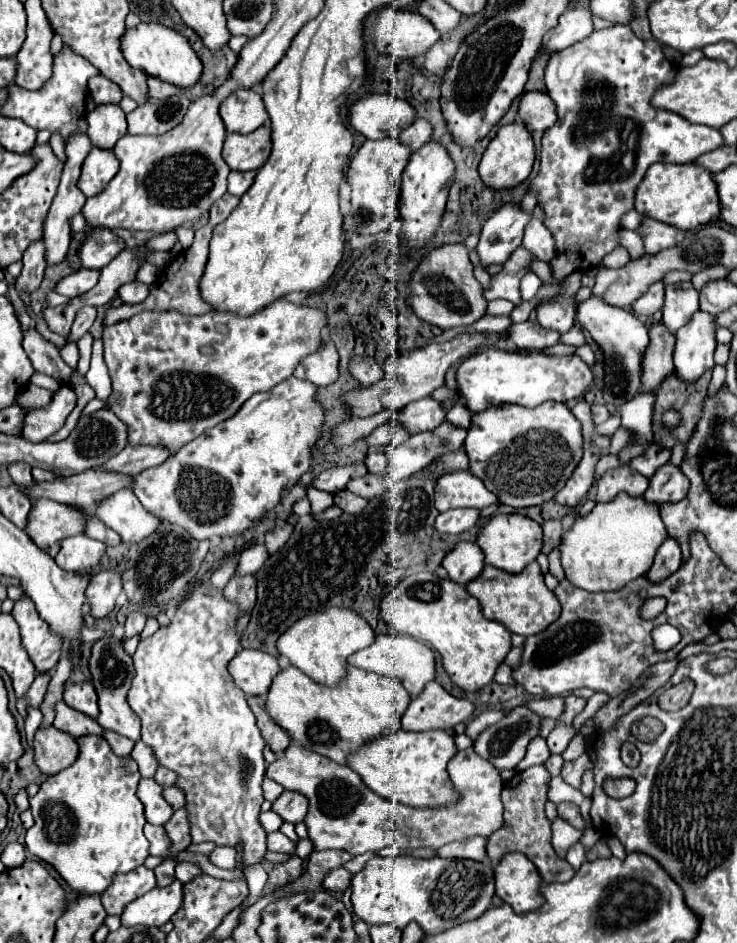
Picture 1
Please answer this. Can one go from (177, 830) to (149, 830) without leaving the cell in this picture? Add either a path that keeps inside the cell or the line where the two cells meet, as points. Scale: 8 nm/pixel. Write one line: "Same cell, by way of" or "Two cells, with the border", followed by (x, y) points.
Two cells, with the border (164, 826), (166, 833), (168, 834), (168, 837), (171, 839), (171, 850), (173, 853)

